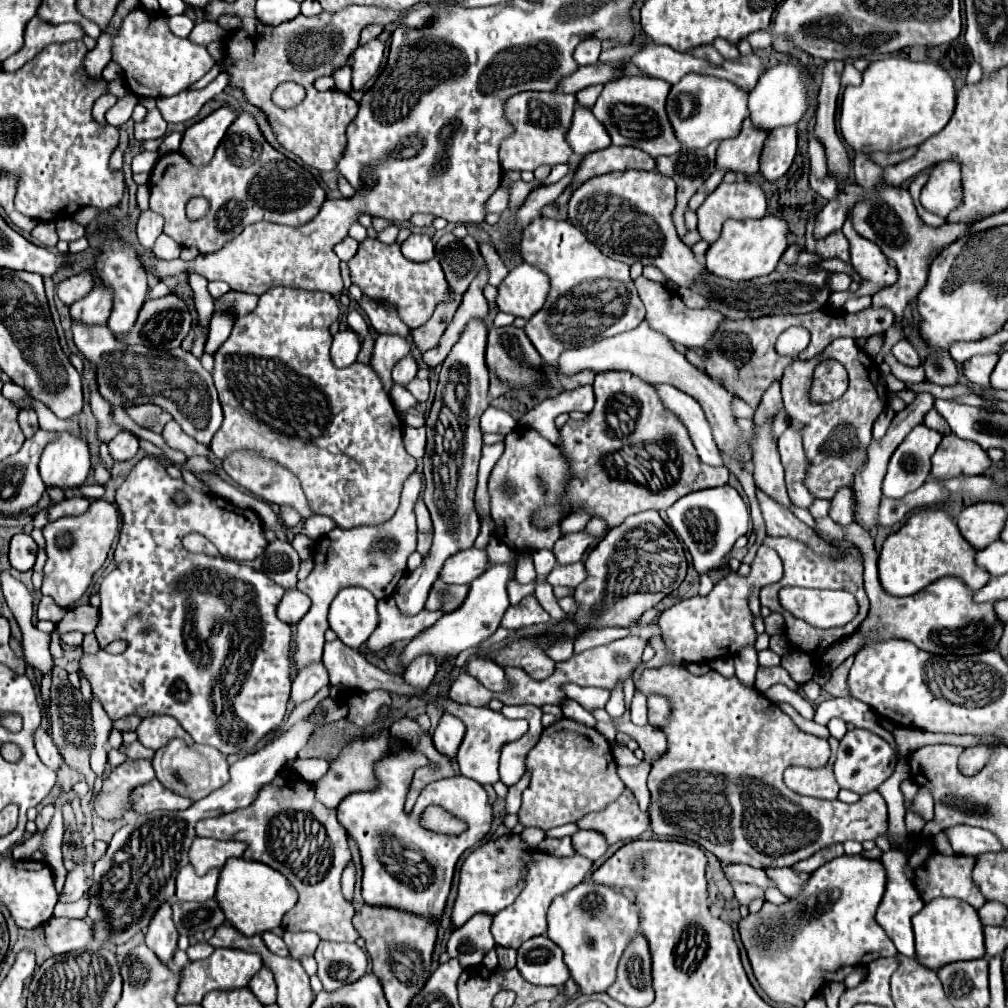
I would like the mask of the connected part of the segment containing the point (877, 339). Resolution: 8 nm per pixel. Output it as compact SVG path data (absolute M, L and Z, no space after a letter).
M881 334L881 336L871 336L871 338L867 340L867 344L865 344L865 352L867 352L871 358L879 356L879 354L881 354L881 348L883 348L883 334Z

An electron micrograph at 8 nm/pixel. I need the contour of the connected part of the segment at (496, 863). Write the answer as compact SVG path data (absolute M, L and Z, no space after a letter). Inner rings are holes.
M515 834L503 836L497 840L489 840L475 848L459 870L459 890L451 912L451 922L455 928L463 926L471 916L479 912L487 912L495 916L503 908L507 908L523 888L523 850L529 852L529 846Z

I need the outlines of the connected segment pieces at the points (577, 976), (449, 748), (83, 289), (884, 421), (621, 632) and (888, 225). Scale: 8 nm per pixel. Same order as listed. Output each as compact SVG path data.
M591 880L557 896L547 912L547 938L563 950L563 962L581 994L605 992L611 986L617 962L635 932L639 932L639 910L635 902Z
M443 714L439 726L435 728L433 744L441 754L455 758L459 744L463 740L463 734L465 734L465 724L451 714Z
M81 272L81 274L75 274L67 280L63 280L59 286L57 286L57 296L63 304L71 306L73 302L81 300L89 290L93 288L93 278L91 274L87 272Z
M887 408L887 410L877 418L877 422L875 422L875 426L873 426L873 438L883 438L883 436L885 436L885 432L887 432L893 416L895 416L895 412L893 412L891 408Z
M617 627L585 630L575 639L574 654L624 638L629 635L629 632L630 628Z
M855 154L855 168L853 170L855 170L857 184L867 188L867 192L869 192L867 200L859 202L853 208L853 214L851 214L853 216L853 228L863 238L875 242L883 250L883 254L897 264L897 268L901 272L899 280L893 286L887 286L885 290L879 290L873 296L873 306L875 308L887 306L887 308L893 310L895 316L901 316L901 310L907 306L907 302L911 298L917 296L917 292L923 288L923 284L927 280L927 270L929 270L927 256L935 248L955 242L967 230L967 226L945 222L939 228L931 228L931 226L923 224L923 220L915 212L913 200L911 200L907 190L903 190L903 188L883 188L883 190L879 190L877 188L879 182L881 182L883 168L879 164L871 162L867 154Z

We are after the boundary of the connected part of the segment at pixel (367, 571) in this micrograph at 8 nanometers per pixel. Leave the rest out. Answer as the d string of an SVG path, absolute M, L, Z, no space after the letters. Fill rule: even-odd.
M413 472L403 486L401 504L391 520L375 526L357 526L349 530L333 528L329 534L319 538L317 544L313 544L311 558L315 560L315 568L303 582L297 584L297 590L305 592L313 602L309 612L297 624L297 632L295 632L295 648L291 658L297 672L303 670L307 664L321 660L323 644L325 644L323 634L329 628L327 624L329 604L339 594L339 590L347 586L361 586L367 588L377 600L389 598L395 592L395 584L401 580L401 576L407 570L407 558L409 554L415 552L417 546L417 524L415 524L413 506L419 494L421 494L421 476Z

